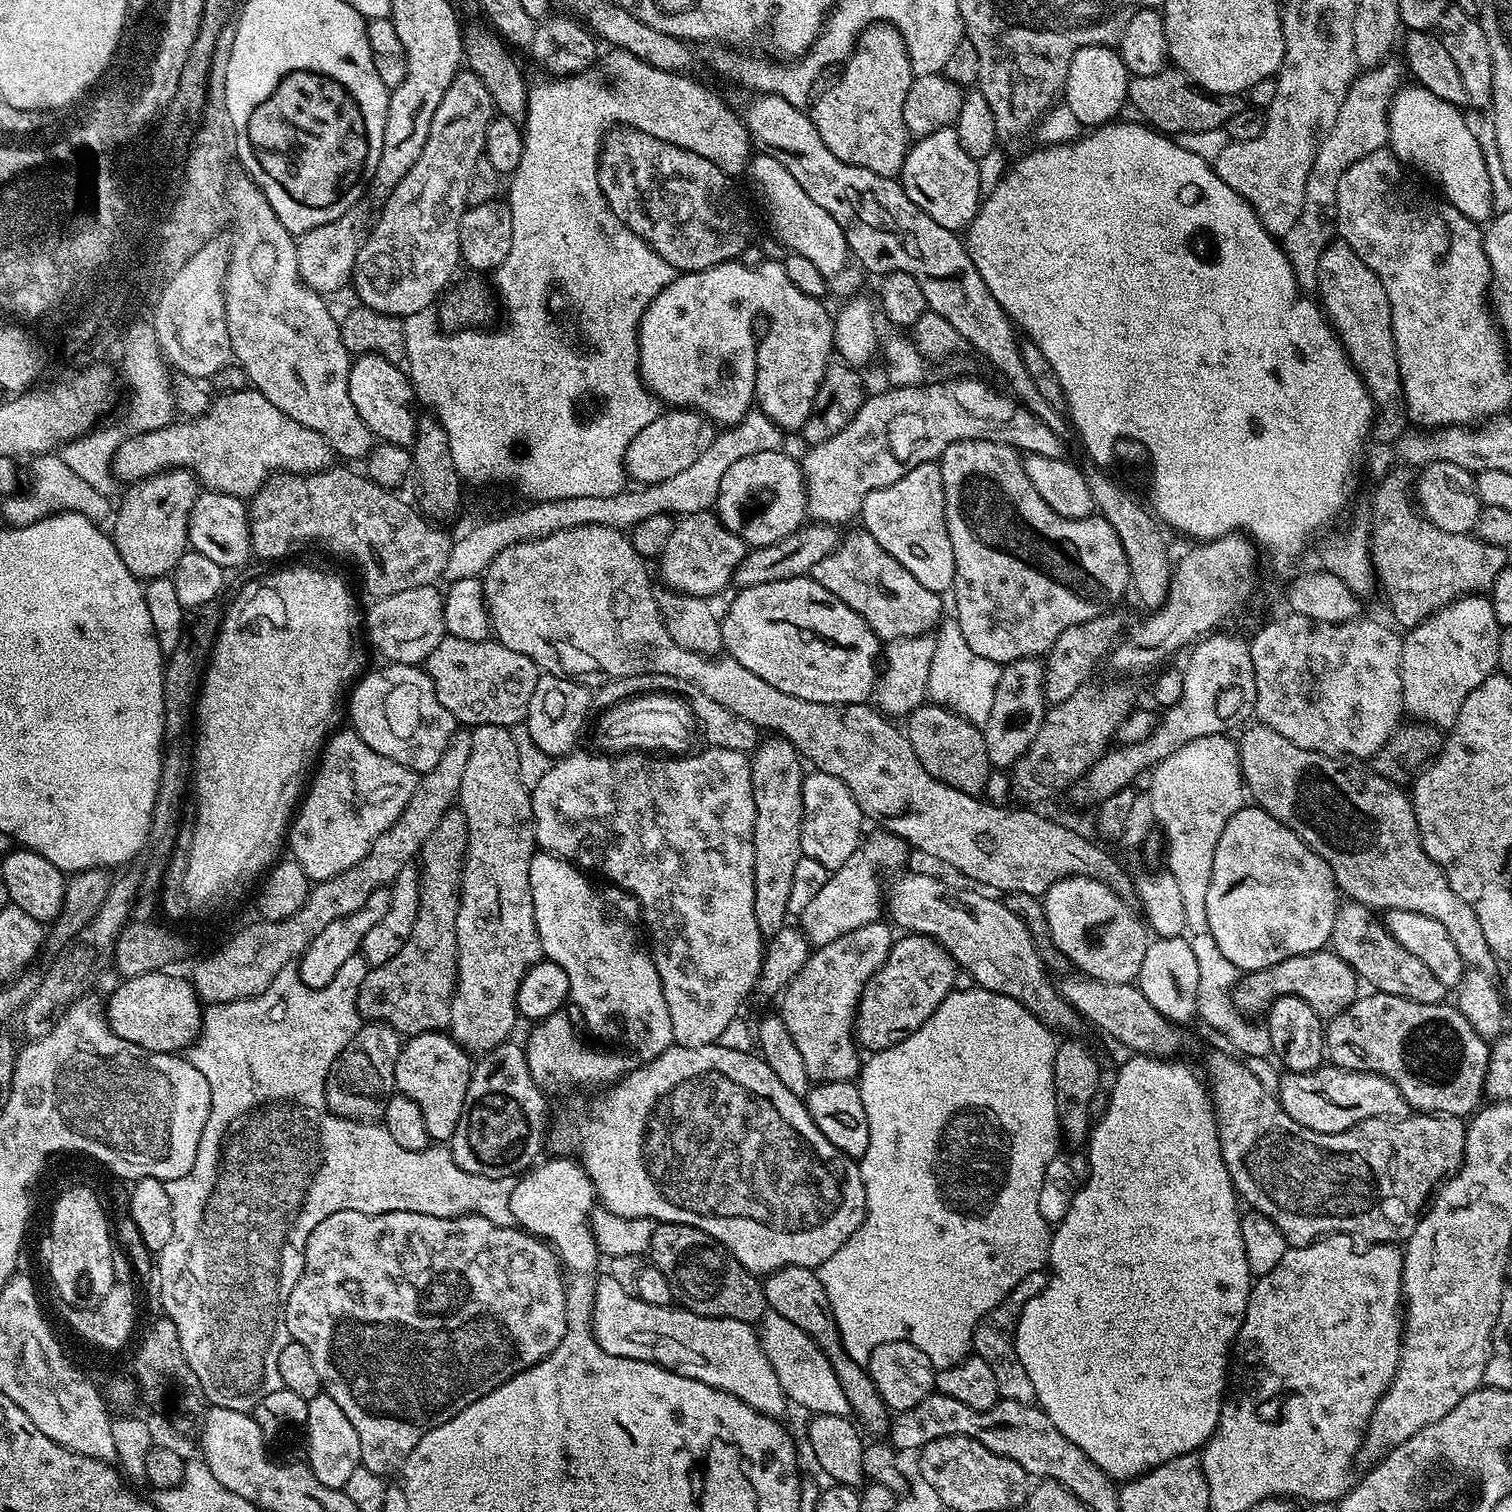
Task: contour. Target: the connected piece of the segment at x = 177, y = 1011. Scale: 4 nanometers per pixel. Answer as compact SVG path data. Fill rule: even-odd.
M161 970L147 972L137 976L121 979L120 985L106 1000L108 1025L126 1038L148 1052L183 1053L196 1043L202 1031L202 1001L192 987L191 979L171 976L171 971Z

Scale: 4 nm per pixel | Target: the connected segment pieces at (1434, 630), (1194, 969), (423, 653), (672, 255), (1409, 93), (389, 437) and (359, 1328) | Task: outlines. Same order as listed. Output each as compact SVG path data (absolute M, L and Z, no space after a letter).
M1484 594L1463 596L1460 600L1446 605L1432 616L1428 616L1413 628L1403 633L1400 649L1400 677L1402 678L1402 694L1404 695L1403 711L1408 712L1413 721L1430 724L1441 730L1451 730L1458 718L1458 710L1462 710L1462 702L1488 676L1497 671L1500 662L1500 633L1502 625L1494 618L1494 606L1491 599Z
M1162 936L1153 939L1146 950L1146 958L1142 958L1142 970L1138 977L1138 986L1166 1019L1179 1022L1197 1015L1196 991L1198 990L1198 958L1194 958L1191 939L1184 936Z
M436 584L426 586L414 586L414 590L402 590L402 594L390 594L371 601L372 605L366 612L366 624L368 620L368 632L366 628L366 640L373 644L385 657L385 661L394 664L411 664L420 666L427 661L429 654L442 642L444 631L444 597L441 589Z
M639 133L634 136L632 148L605 147L600 158L598 182L600 183L600 189L612 213L615 214L631 232L641 236L662 258L666 258L666 262L670 262L670 266L675 268L677 273L701 272L707 268L716 268L720 264L735 261L740 257L742 250L746 250L746 246L753 239L752 224L748 221L748 212L744 209L744 204L740 201L740 196L736 193L735 186L732 185L732 182L734 182L733 177L723 172L722 169L719 169L718 166L715 165L714 162L710 162L708 158L701 156L701 154L696 154L689 149L679 148L678 145L659 140L648 133Z
M1401 87L1388 108L1387 147L1405 165L1413 164L1422 175L1429 176L1441 188L1443 199L1462 210L1466 218L1475 224L1487 225L1494 215L1490 177L1486 174L1486 162L1482 162L1482 150L1473 125L1464 121L1460 113L1463 111L1457 105L1442 102L1438 94L1430 94L1425 88L1408 87Z
M375 354L357 355L352 362L348 385L350 402L354 402L354 410L358 410L362 422L366 422L366 426L377 441L405 446L412 444L416 436L418 410L414 403L412 382L400 364L391 364L389 360L383 360Z
M343 1208L334 1214L330 1214L323 1222L318 1222L318 1226L312 1228L312 1233L306 1242L306 1250L304 1251L302 1278L298 1278L298 1286L294 1286L294 1290L290 1290L290 1298L286 1302L286 1326L288 1327L289 1337L297 1340L302 1346L306 1346L306 1350L310 1350L310 1359L318 1369L321 1389L330 1398L334 1398L334 1402L338 1402L338 1407L341 1408L342 1414L346 1414L346 1418L350 1418L350 1426L354 1426L354 1431L358 1433L360 1463L363 1468L370 1470L370 1474L378 1474L388 1478L393 1474L399 1473L400 1469L404 1467L406 1458L410 1458L410 1450L414 1450L414 1446L418 1446L418 1442L422 1442L422 1438L426 1438L426 1434L430 1434L430 1430L442 1426L442 1422L450 1422L450 1418L462 1414L462 1410L466 1410L466 1406L478 1402L478 1398L490 1394L490 1390L502 1386L502 1382L506 1382L510 1378L517 1376L519 1372L525 1372L526 1369L532 1368L538 1362L542 1362L542 1358L546 1358L558 1346L558 1342L562 1342L562 1338L568 1329L570 1309L568 1309L568 1296L564 1293L564 1278L560 1272L562 1273L562 1265L555 1251L547 1243L535 1236L529 1236L527 1232L516 1226L510 1228L494 1226L485 1216L469 1214L455 1216L454 1218L434 1218L430 1214L414 1214L413 1212L387 1212L386 1214L374 1214L371 1216L370 1214L362 1214L353 1208Z

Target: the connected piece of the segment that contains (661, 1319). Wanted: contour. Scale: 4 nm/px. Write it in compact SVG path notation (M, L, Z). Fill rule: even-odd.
M609 1274L602 1275L592 1296L592 1335L611 1356L645 1360L671 1372L706 1382L773 1418L783 1417L786 1397L774 1374L774 1366L760 1345L757 1329L734 1318L699 1316L683 1306L650 1306L629 1289L618 1286Z

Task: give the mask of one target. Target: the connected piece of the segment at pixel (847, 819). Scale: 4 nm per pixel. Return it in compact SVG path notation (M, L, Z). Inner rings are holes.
M812 770L805 775L802 782L802 806L804 807L804 817L802 818L803 855L814 858L814 862L822 862L822 866L826 866L829 870L841 868L846 862L846 858L850 858L850 854L854 854L854 850L862 843L860 831L863 830L864 824L866 825L866 817L861 812L858 802L854 802L850 790L841 780L825 772Z

